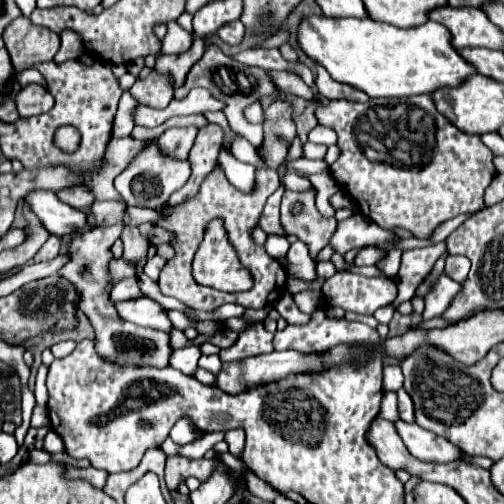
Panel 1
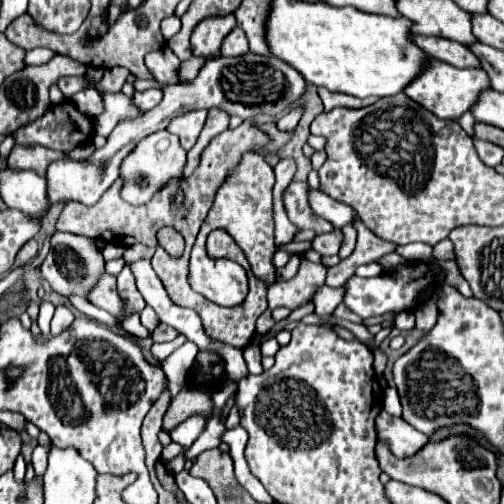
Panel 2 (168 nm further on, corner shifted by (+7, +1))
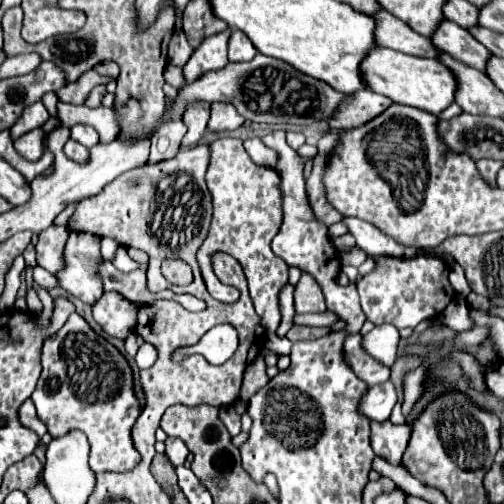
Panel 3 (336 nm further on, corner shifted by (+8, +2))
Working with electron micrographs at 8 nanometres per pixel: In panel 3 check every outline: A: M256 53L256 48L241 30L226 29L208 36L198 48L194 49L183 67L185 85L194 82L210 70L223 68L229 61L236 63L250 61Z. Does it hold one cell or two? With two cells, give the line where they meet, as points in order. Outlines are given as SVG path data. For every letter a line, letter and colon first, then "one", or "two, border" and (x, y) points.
A: two, border (232, 30), (226, 42), (226, 57), (229, 60)

